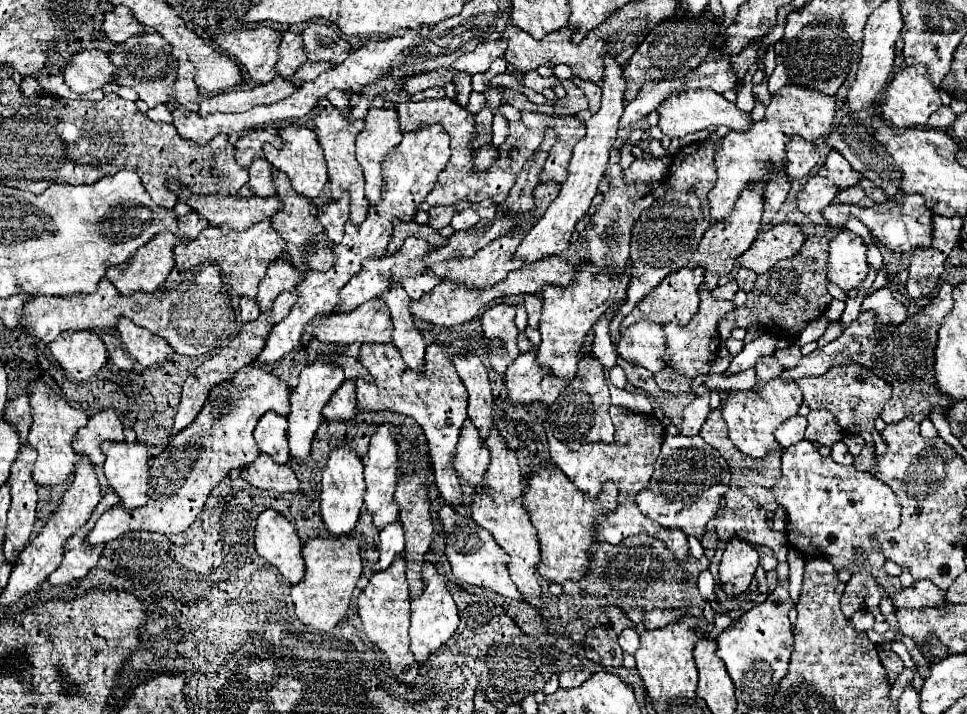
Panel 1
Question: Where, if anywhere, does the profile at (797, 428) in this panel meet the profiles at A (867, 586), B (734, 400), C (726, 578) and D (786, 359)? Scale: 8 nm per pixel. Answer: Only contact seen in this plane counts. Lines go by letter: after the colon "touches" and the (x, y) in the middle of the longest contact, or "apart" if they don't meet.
A: apart
B: touches (779, 425)
C: apart
D: apart

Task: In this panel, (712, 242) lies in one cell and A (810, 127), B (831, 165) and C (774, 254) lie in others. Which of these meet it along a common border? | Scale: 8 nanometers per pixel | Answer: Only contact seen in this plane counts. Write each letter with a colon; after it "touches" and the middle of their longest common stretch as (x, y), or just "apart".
A: touches (737, 198)
B: apart
C: touches (747, 248)

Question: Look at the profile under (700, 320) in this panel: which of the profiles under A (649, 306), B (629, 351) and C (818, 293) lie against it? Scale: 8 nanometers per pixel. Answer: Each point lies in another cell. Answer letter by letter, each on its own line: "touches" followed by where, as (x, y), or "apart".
A: touches (691, 318)
B: touches (664, 347)
C: touches (718, 323)

